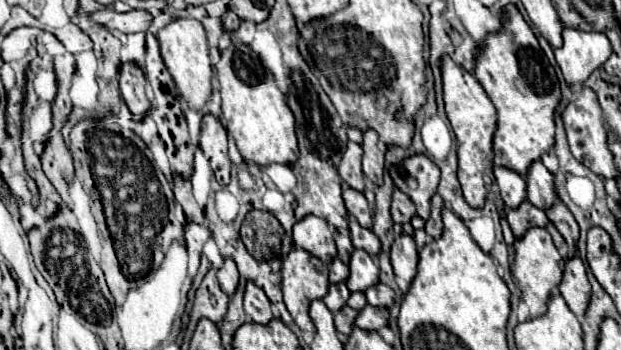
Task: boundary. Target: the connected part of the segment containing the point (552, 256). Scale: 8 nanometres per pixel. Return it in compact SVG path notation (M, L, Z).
M531 228L521 240L515 240L515 254L513 254L513 264L511 270L517 278L517 286L523 294L525 304L531 310L531 316L543 316L547 312L547 300L551 298L553 290L561 284L563 278L563 268L565 268L565 258L559 254L555 248L549 232L545 228Z

